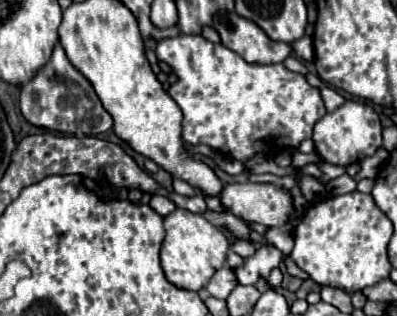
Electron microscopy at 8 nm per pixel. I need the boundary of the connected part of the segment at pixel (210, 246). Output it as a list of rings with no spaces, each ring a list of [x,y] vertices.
[[[175,209],[165,217],[165,241],[161,245],[161,267],[169,283],[181,289],[199,291],[207,285],[217,269],[225,265],[225,255],[229,249],[229,239],[211,225],[203,215],[191,213],[187,209]]]

